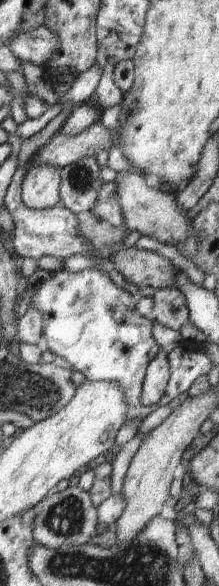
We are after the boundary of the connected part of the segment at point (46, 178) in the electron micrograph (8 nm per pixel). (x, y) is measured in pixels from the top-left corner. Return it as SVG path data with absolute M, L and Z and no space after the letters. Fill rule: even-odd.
M36 164L23 177L21 200L24 205L37 210L61 205L60 186L61 167Z

